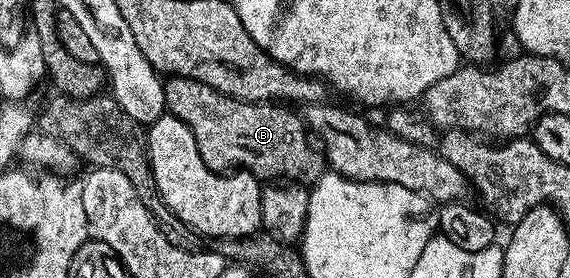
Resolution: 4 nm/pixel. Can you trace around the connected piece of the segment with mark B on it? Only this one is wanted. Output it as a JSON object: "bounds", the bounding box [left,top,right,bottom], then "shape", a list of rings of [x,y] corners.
{"bounds":[164,76,327,188],"shape":[[[170,76],[164,85],[167,111],[188,124],[192,136],[196,136],[200,156],[210,170],[237,172],[244,169],[260,180],[299,182],[307,188],[313,187],[327,173],[326,155],[312,141],[303,115],[294,111],[297,109],[273,101],[245,102],[191,78]]]}

